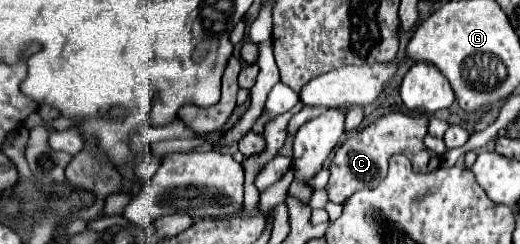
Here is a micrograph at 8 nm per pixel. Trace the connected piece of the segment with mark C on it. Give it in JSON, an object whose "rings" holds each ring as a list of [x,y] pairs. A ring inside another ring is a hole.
{"rings":[[[386,113],[372,125],[362,131],[352,131],[346,141],[336,151],[336,157],[330,165],[330,181],[326,185],[330,201],[342,203],[352,193],[362,189],[376,187],[388,171],[388,161],[392,155],[404,155],[412,161],[414,171],[422,173],[428,169],[430,153],[424,147],[424,135],[428,133],[428,119],[426,117],[408,117],[404,113]]]}

